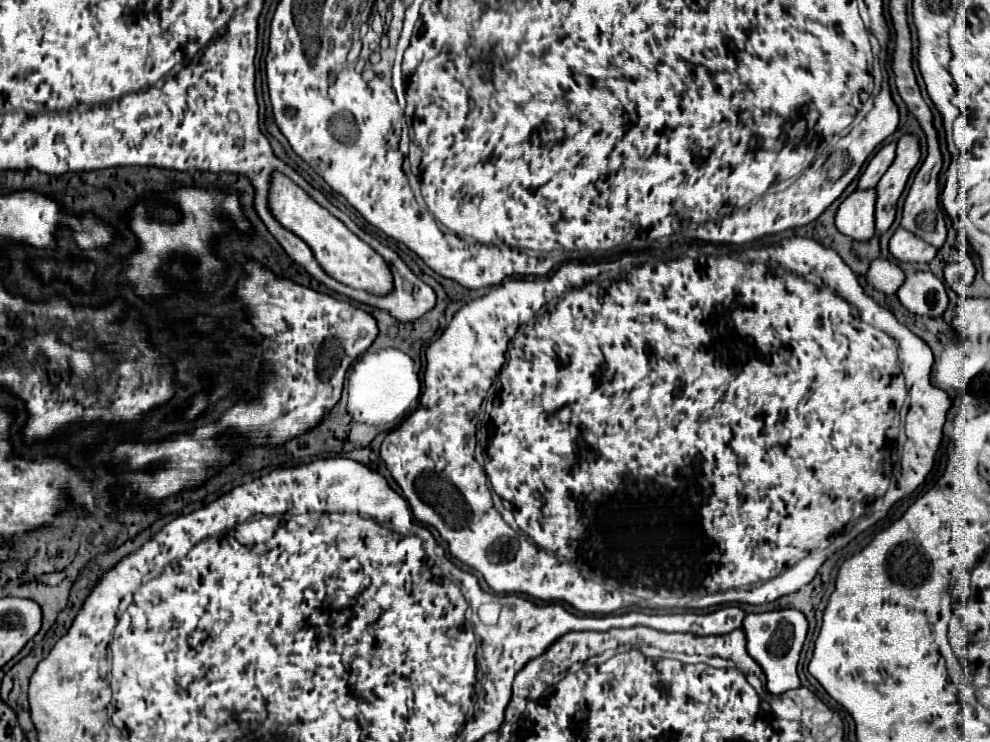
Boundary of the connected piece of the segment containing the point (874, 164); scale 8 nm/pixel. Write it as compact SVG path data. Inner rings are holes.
M895 142L883 146L873 160L867 164L863 176L859 178L859 188L875 188L877 182L881 180L881 176L887 172L887 168L893 164L895 160Z

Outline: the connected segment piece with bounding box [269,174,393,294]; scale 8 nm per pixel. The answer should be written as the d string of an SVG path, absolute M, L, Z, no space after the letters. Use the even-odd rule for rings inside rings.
M273 174L269 208L285 228L289 228L293 234L303 238L311 246L321 268L335 280L351 288L361 288L375 294L387 294L393 288L393 278L387 262L375 250L371 250L361 238L357 238L341 220L329 214L323 206L319 206L313 198L309 198L305 190L301 190L283 174Z

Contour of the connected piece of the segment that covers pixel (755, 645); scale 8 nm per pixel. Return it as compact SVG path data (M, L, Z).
M799 610L749 614L743 622L743 632L747 636L747 652L763 668L767 678L767 690L773 696L781 696L801 686L797 676L797 662L807 636L807 620Z

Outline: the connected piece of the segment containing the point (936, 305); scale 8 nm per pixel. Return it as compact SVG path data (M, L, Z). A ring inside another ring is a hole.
M913 272L897 290L901 304L919 316L941 316L949 304L945 284L933 272Z

